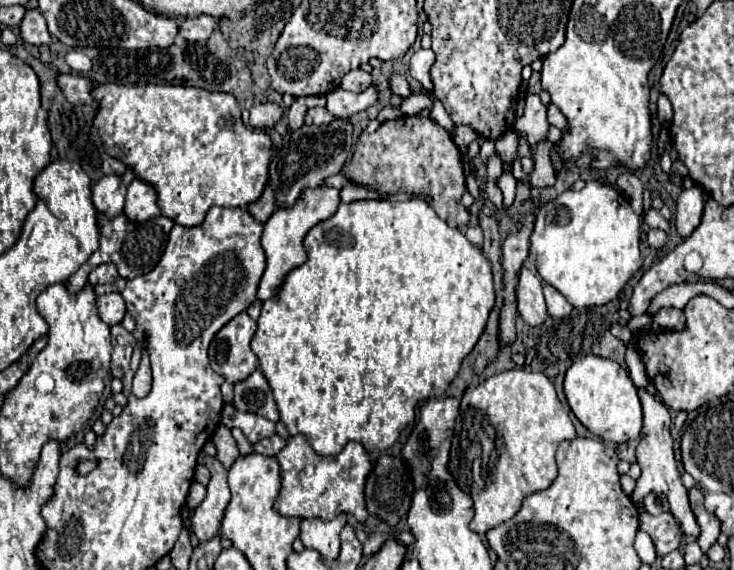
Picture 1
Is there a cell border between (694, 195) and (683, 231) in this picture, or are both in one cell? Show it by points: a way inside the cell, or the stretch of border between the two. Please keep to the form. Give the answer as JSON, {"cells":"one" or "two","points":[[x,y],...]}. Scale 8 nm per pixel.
{"cells":"one","points":[[681,213]]}

